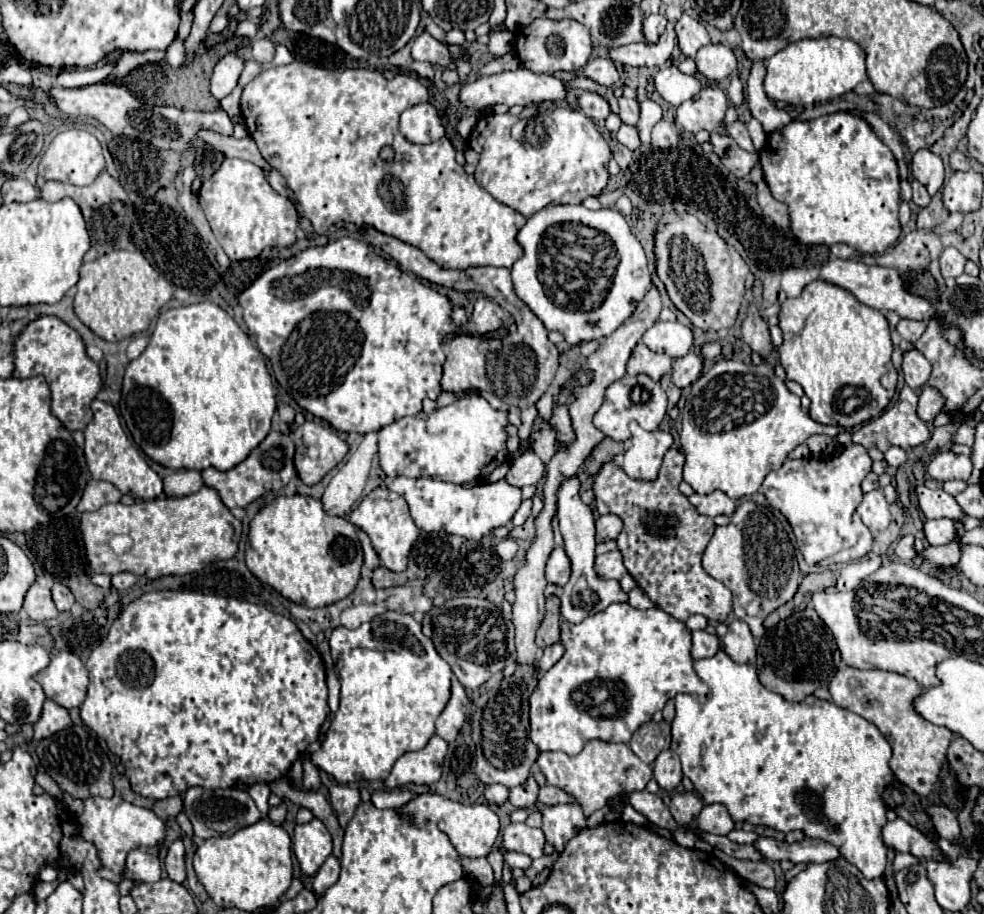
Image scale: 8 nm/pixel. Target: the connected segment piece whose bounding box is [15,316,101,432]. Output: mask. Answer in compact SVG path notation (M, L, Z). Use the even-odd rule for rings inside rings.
M43 316L31 322L15 340L15 376L43 376L51 388L51 412L67 430L85 430L91 422L91 400L101 390L97 364L85 354L83 340L59 318Z

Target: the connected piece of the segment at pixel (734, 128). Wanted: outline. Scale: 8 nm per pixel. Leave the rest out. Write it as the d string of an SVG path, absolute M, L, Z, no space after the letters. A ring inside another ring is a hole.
M735 120L731 124L727 124L727 132L731 138L737 140L737 144L743 148L743 150L749 150L749 152L755 152L753 144L751 144L751 138L749 138L749 132L747 132L747 126L745 122L741 120Z

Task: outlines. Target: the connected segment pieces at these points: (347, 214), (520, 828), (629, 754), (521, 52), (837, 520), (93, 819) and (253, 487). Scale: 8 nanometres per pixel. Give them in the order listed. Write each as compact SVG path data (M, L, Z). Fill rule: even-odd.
M293 62L289 66L273 66L273 68L263 70L259 76L255 76L243 88L241 116L245 120L247 132L257 142L257 148L263 154L263 158L285 176L289 190L295 194L295 198L303 206L303 214L313 224L315 234L327 234L331 224L351 222L351 224L357 224L357 226L375 228L377 232L383 232L383 234L399 238L399 240L403 240L403 242L407 242L411 246L417 246L419 250L423 250L427 254L427 258L431 258L433 262L437 262L443 268L465 270L469 266L501 266L501 262L517 262L523 256L523 246L517 242L515 236L525 226L527 218L523 214L519 214L517 210L509 208L507 204L497 202L487 190L483 190L477 184L477 180L473 176L465 174L463 166L459 166L455 162L455 148L451 146L451 142L447 138L435 140L431 144L413 144L399 132L399 128L397 128L399 114L405 108L411 108L411 106L427 102L427 100L429 100L427 88L417 78L411 78L407 74L397 74L393 80L385 80L385 76L381 72L369 70L369 68L321 68L321 66L313 66L313 64L307 64L307 62ZM383 146L391 146L395 150L393 160L383 160L381 158L381 148Z
M509 824L503 834L501 834L501 844L491 850L487 856L489 864L493 866L495 880L501 880L501 870L503 870L503 854L505 852L519 852L527 854L531 858L541 858L543 856L543 846L545 846L545 836L541 828L531 828L527 824Z
M599 740L587 742L577 756L567 756L563 752L541 752L537 764L547 778L547 784L557 786L569 796L573 796L583 808L585 816L591 816L595 810L603 808L607 804L607 798L615 794L643 790L653 778L651 766L645 764L639 756L635 756L629 744L609 744Z
M537 18L525 26L515 38L515 50L523 68L539 74L553 72L577 72L583 68L591 56L591 36L589 30L575 20L551 20Z
M849 444L833 458L787 460L779 470L767 474L761 492L789 520L807 564L819 564L843 550L849 552L849 560L863 558L871 552L873 536L859 516L855 516L855 508L863 498L861 480L869 472L871 458L867 450L859 444Z
M115 794L113 798L99 798L99 796L87 798L85 812L79 816L79 830L81 836L91 844L95 844L95 848L99 850L101 864L117 874L123 872L125 856L129 850L141 848L145 852L157 854L159 844L163 842L165 836L165 824L161 818L155 816L153 810L125 802L119 794Z
M269 432L269 436L235 468L227 472L219 472L215 468L205 468L201 472L205 486L215 488L227 508L235 506L247 506L249 502L261 498L267 492L267 484L273 486L273 490L283 488L293 476L295 476L295 466L293 466L293 440L289 436L283 436L281 432Z

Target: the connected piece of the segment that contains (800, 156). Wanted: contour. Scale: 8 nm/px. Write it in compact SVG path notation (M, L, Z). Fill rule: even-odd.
M833 112L807 122L791 120L767 136L759 162L773 198L789 208L791 232L803 244L843 242L863 254L883 254L899 238L897 162L865 118Z

